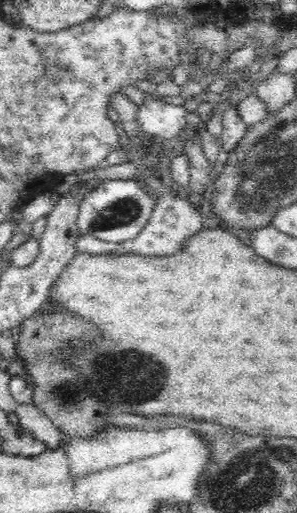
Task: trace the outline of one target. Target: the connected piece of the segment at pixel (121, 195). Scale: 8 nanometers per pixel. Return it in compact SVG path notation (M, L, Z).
M134 179L106 180L95 185L93 192L83 199L77 224L79 224L82 235L89 234L113 243L130 240L151 219L155 204L147 190L141 188Z

